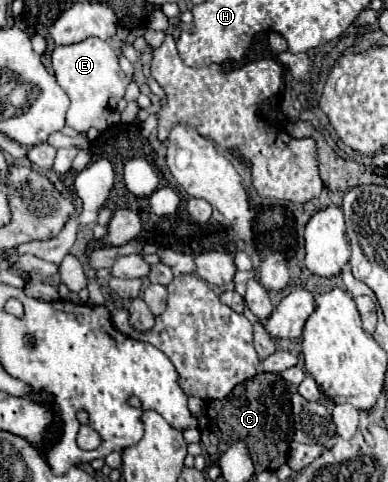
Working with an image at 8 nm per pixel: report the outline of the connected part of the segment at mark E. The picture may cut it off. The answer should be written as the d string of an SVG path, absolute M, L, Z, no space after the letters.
M88 37L74 45L62 45L52 51L52 67L58 85L70 99L66 125L78 133L86 133L90 127L106 129L108 115L116 109L128 87L128 77L120 69L118 55L108 41Z

